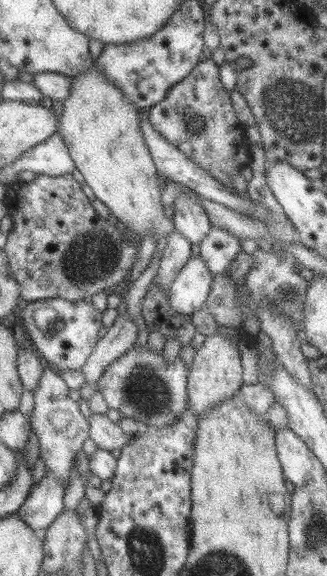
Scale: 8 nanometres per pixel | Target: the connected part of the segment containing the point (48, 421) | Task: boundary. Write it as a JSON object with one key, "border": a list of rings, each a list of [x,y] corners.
{"border":[[[44,364],[38,385],[32,391],[33,408],[29,416],[29,424],[40,444],[38,457],[46,466],[45,477],[52,476],[61,482],[66,482],[70,478],[72,460],[89,437],[88,419],[78,410],[78,403],[68,398],[68,390],[58,371]]]}

